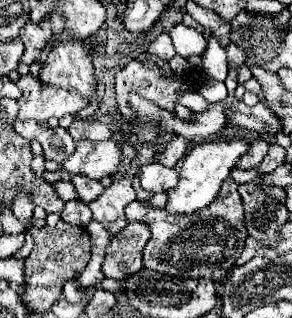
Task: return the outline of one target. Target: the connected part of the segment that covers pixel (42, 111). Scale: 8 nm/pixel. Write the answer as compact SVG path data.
M21 76L17 80L17 86L21 88L19 114L17 120L35 120L35 122L47 122L49 118L63 118L67 114L75 116L81 108L85 108L89 102L77 96L75 92L67 92L61 88L43 88L39 80L33 76Z

